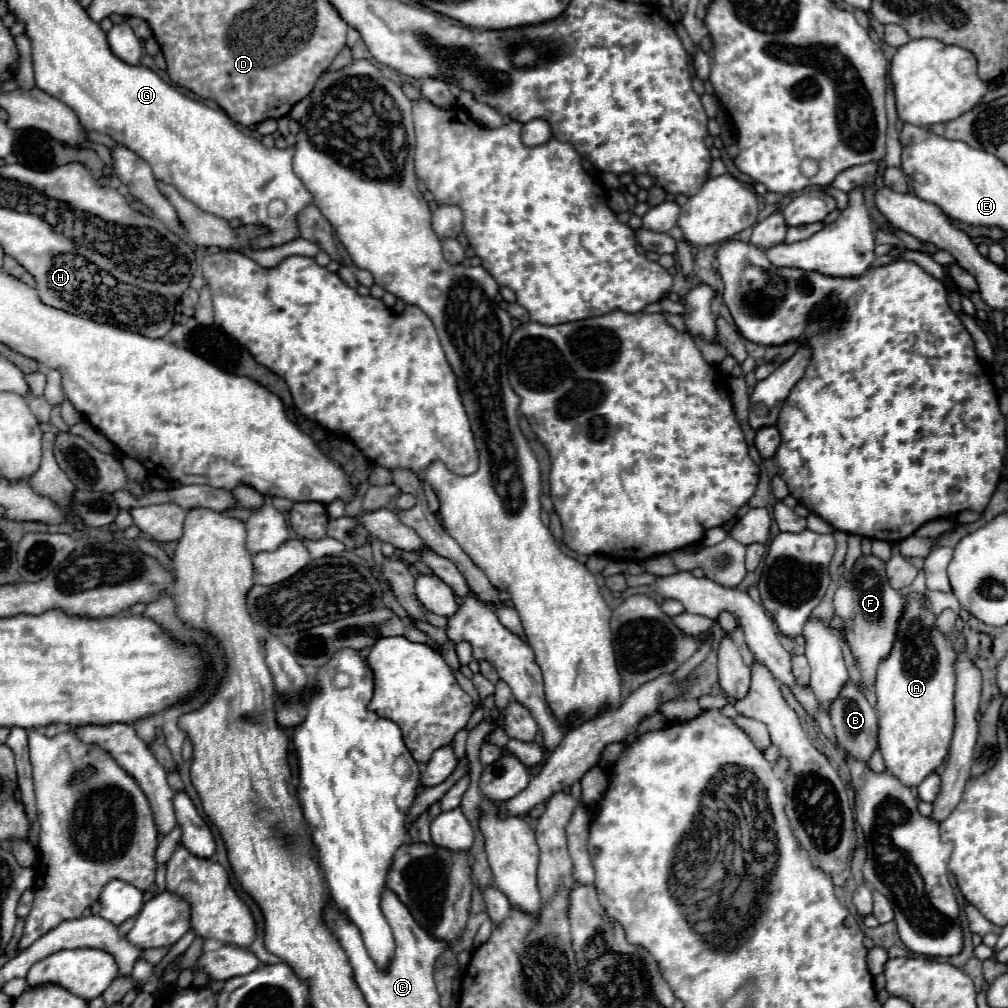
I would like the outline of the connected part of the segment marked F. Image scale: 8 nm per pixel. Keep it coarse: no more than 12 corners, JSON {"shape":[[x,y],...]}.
{"shape":[[860,557],[836,589],[834,617],[872,687],[906,599],[878,557]]}

